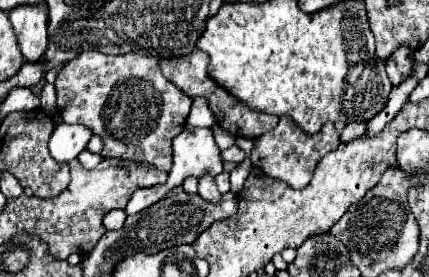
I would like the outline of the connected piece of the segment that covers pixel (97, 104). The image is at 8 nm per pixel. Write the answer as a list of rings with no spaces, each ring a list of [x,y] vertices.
[[[85,51],[75,61],[69,61],[67,67],[55,79],[57,89],[57,109],[65,123],[81,123],[93,129],[95,135],[103,139],[105,149],[101,157],[131,159],[139,163],[151,163],[161,171],[171,169],[171,139],[179,135],[179,129],[185,127],[185,119],[191,109],[191,97],[181,89],[169,83],[159,71],[159,59],[139,53],[127,55],[105,55],[95,51]]]

